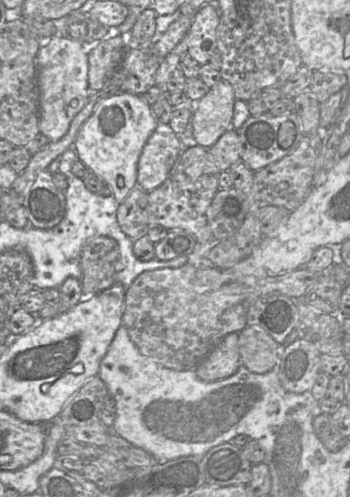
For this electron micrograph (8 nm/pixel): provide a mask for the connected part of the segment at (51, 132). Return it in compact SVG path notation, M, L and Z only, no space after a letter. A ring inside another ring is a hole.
M69 37L39 39L40 50L35 58L39 88L39 133L48 142L60 140L89 97L98 93L88 88L88 49Z

